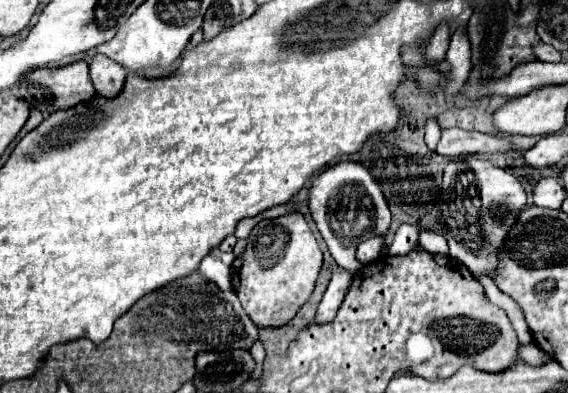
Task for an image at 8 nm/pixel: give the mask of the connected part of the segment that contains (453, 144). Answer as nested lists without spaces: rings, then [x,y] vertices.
[[[449,128],[443,130],[441,140],[437,144],[437,154],[441,156],[461,156],[461,154],[501,154],[509,152],[511,146],[507,140],[481,134],[481,132],[469,132],[461,128]]]

